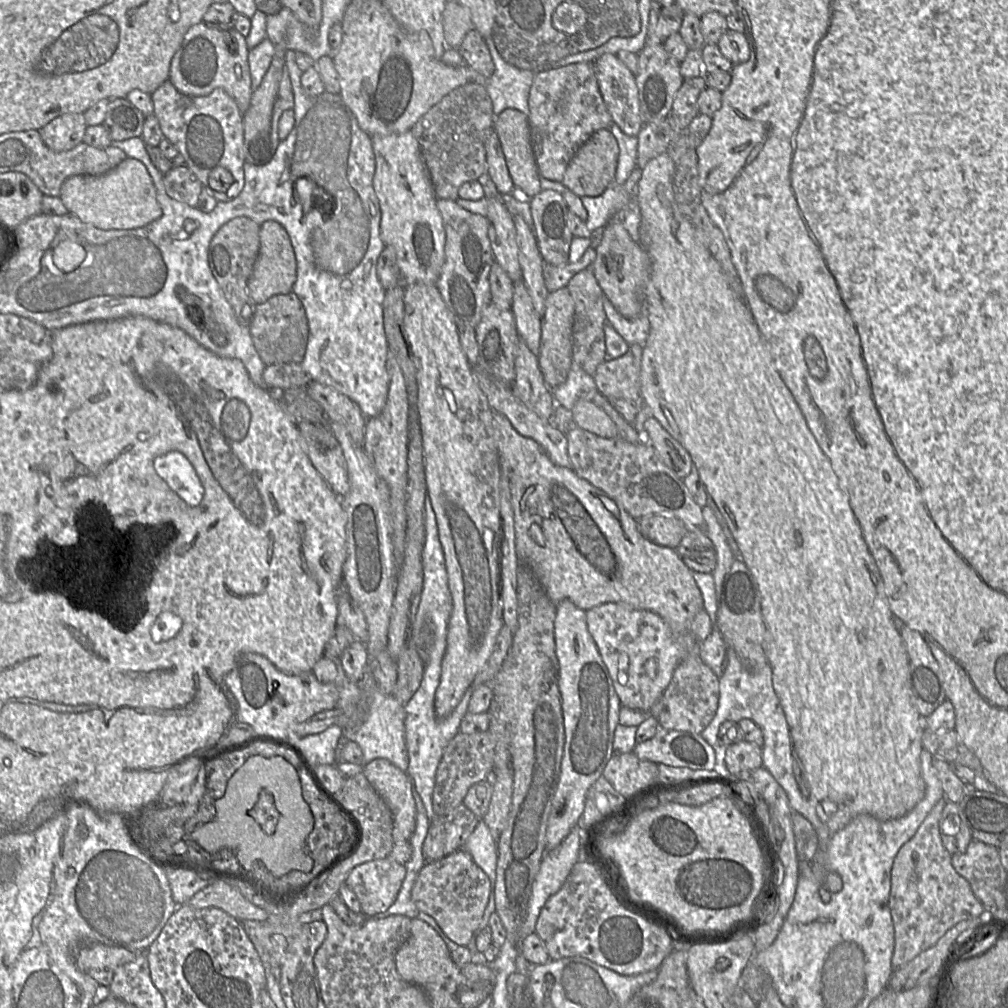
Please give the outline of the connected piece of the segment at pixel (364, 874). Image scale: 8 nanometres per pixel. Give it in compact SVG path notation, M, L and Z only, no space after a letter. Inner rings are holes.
M383 858L356 866L344 884L355 894L360 911L373 917L395 902L405 876L405 865Z

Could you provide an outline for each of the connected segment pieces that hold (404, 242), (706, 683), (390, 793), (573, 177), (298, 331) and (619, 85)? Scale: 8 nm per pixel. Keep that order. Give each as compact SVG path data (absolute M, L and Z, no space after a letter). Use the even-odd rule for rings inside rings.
M411 130L372 136L371 142L376 165L373 188L381 209L381 239L395 251L402 284L435 284L445 260L445 229L419 143Z
M698 654L683 659L675 668L668 687L662 694L663 710L657 721L667 730L700 734L712 721L719 703L719 677Z
M383 758L363 764L362 773L392 812L394 845L409 841L416 824L416 804L409 776Z
M609 129L594 132L572 157L566 168L562 184L579 197L601 195L615 182L619 152L618 142Z
M292 291L274 295L256 305L249 332L254 347L266 366L283 363L302 363L309 339L309 325L302 302Z
M605 53L593 64L600 92L614 124L625 134L638 136L643 122L635 75L616 54Z

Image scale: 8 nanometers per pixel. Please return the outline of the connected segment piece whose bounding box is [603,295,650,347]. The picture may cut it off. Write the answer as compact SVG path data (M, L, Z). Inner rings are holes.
M605 295L603 307L607 324L610 324L630 347L635 344L643 346L650 332L650 323L646 314L641 313L634 318L626 318L616 310Z

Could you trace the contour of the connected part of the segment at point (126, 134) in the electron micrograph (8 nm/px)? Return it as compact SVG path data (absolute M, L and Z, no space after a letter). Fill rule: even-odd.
M127 98L111 99L104 126L113 141L141 137L146 116Z

